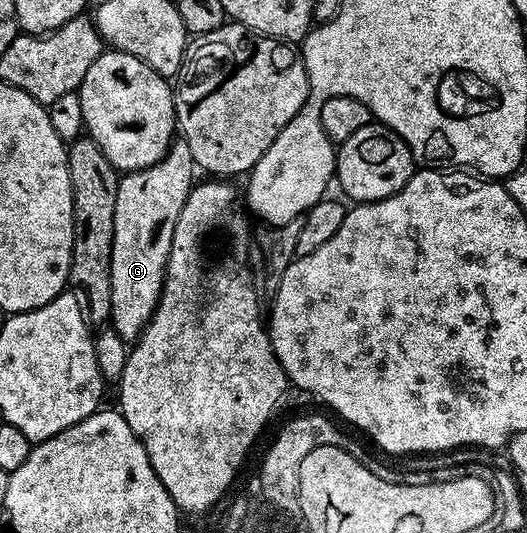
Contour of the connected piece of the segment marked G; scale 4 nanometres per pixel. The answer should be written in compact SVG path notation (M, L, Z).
M179 137L172 142L161 161L140 171L128 171L119 180L117 213L113 213L109 323L125 340L134 341L142 335L159 304L173 229L177 225L177 217L181 217L181 209L196 179L197 168L193 153L189 153L189 145Z

